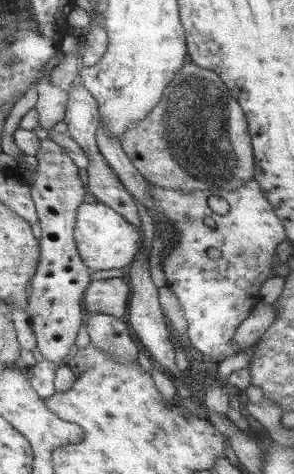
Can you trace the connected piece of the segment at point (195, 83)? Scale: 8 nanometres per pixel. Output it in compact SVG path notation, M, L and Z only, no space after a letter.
M191 61L183 67L183 70L177 73L175 80L167 87L163 101L137 125L131 127L131 132L123 137L125 150L130 154L133 162L138 166L142 174L146 176L149 182L154 185L159 185L165 188L194 193L195 191L210 191L213 195L219 196L223 191L237 191L247 185L247 183L256 179L258 170L258 158L256 157L254 138L251 134L250 118L247 116L247 111L243 107L242 102L235 98L230 86L223 80L223 77L217 71L203 68L195 61Z

